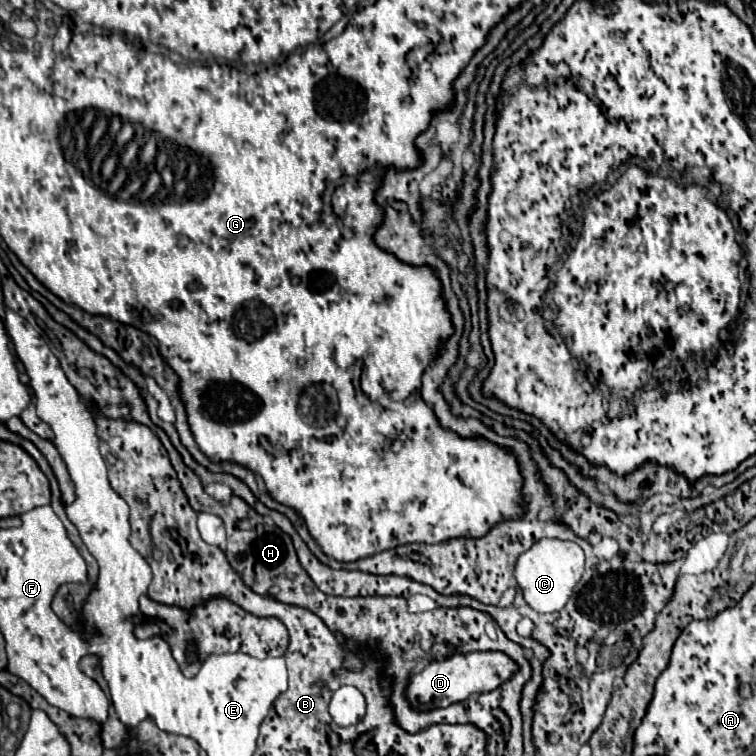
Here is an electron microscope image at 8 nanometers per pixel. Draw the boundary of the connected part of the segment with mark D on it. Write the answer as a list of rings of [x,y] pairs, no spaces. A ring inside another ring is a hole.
[[[501,652],[453,654],[445,660],[429,662],[421,672],[413,672],[409,676],[405,696],[415,710],[445,708],[449,704],[467,700],[471,694],[483,694],[483,692],[491,692],[499,688],[505,680],[511,678],[513,670],[517,670],[515,662],[507,654],[501,654]]]

